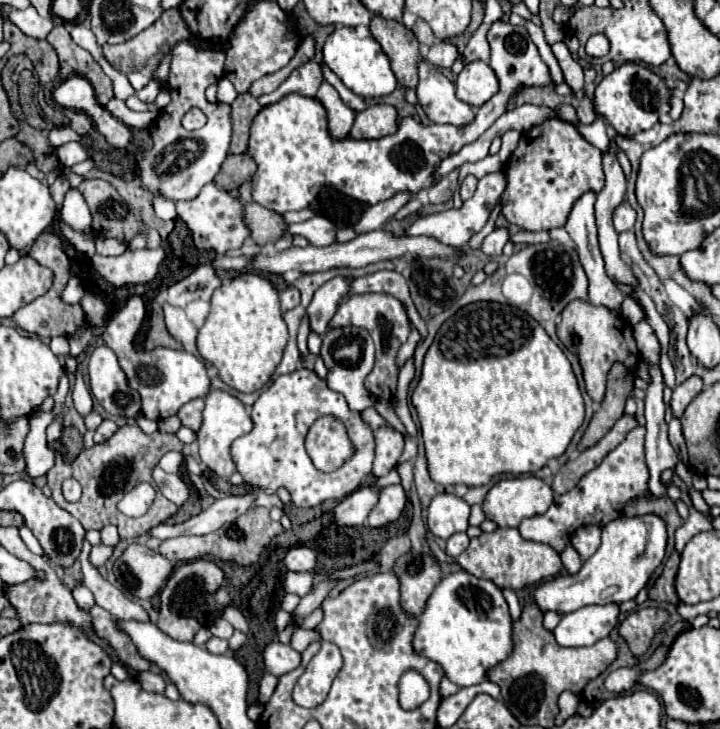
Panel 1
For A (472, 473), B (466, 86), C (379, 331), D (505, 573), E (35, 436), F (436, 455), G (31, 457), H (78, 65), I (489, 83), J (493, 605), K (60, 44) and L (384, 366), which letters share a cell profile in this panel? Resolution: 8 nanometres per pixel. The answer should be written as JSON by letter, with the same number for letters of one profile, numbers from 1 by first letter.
{"A":1,"B":2,"C":3,"D":4,"E":5,"F":1,"G":5,"H":6,"I":2,"J":7,"K":6,"L":3}

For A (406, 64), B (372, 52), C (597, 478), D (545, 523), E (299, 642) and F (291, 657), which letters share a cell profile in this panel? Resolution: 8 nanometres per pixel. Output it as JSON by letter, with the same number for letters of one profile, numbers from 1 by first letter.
{"A":1,"B":2,"C":3,"D":3,"E":4,"F":5}

